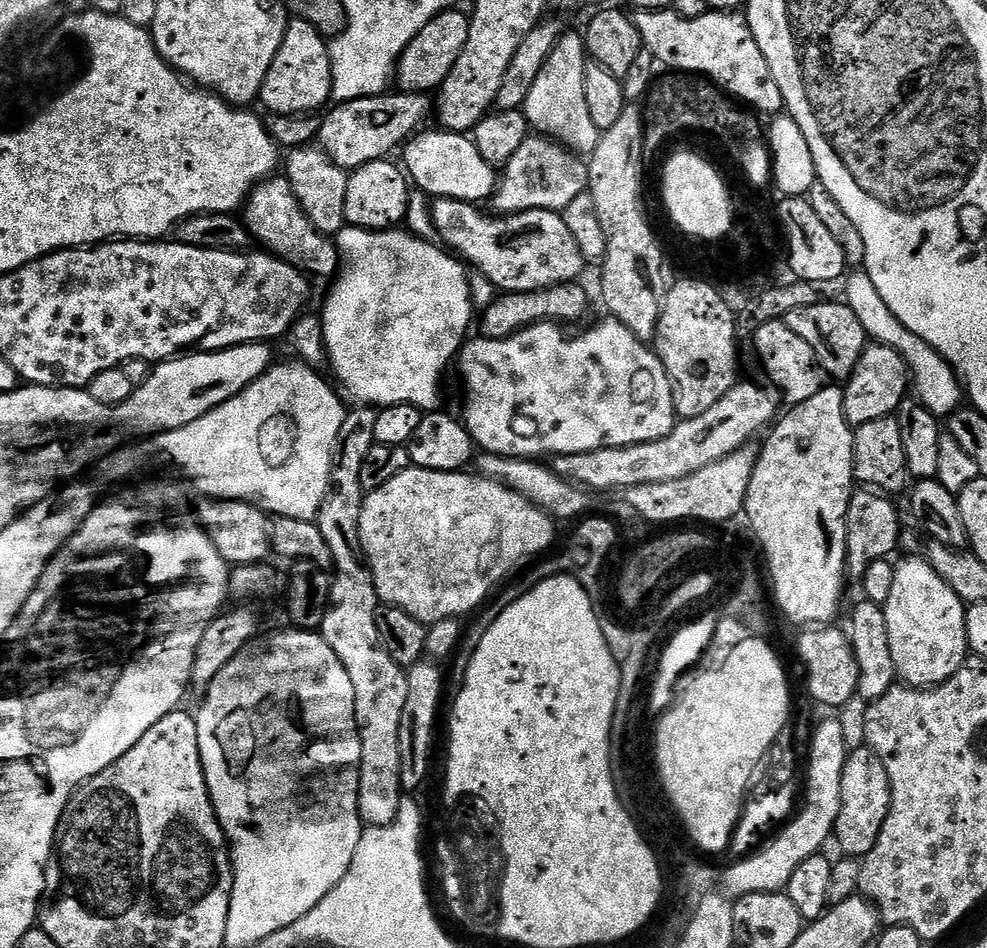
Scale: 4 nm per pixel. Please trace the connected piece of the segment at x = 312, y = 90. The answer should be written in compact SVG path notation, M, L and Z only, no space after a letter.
M289 19L282 46L278 54L274 54L270 70L266 70L266 78L258 97L259 103L264 103L269 113L291 116L319 113L319 108L323 109L332 100L332 67L328 45L329 41L320 36L318 30L310 26L310 22Z

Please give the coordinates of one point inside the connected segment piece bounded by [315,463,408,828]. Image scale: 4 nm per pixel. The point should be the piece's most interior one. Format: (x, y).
(350, 628)

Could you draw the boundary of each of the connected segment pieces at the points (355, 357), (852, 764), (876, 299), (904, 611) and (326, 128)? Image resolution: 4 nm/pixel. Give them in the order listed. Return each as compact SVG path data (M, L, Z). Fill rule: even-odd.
M346 226L335 237L336 250L340 254L340 265L334 279L332 289L328 292L328 301L324 304L322 319L324 322L324 350L327 363L332 363L338 379L344 388L356 400L364 404L376 404L380 408L389 408L392 404L413 404L421 410L436 410L440 404L440 379L448 368L448 363L457 359L458 353L469 335L468 327L472 324L472 288L468 285L468 276L464 273L465 265L455 255L442 252L427 239L414 236L399 227L377 230L374 228L354 228Z
M853 747L849 751L842 770L840 809L836 819L834 844L848 856L863 858L870 854L870 850L874 850L874 842L878 842L878 834L882 834L882 826L890 810L892 791L886 766L882 766L882 758L878 758L878 754L874 754L870 747L859 747Z
M863 270L853 271L847 277L848 285L844 288L843 299L846 301L850 310L854 310L854 318L858 318L858 322L862 322L865 337L871 338L877 344L885 344L887 348L892 348L904 359L904 365L908 367L911 383L916 388L916 396L919 403L926 410L930 410L933 416L937 418L947 418L961 407L962 401L962 385L960 379L956 377L956 372L947 362L941 358L937 352L926 342L922 342L922 338L918 338L918 334L914 334L910 330L906 330L906 326L902 326L902 322L898 322L898 318L894 318L894 314L890 314L890 306L886 306L886 302L882 302L882 298L878 294L878 290L874 290L874 282L870 282L867 272Z
M923 555L908 556L901 564L895 565L890 598L886 598L882 607L886 614L886 630L890 634L890 654L894 657L897 677L905 685L914 688L935 688L936 685L949 680L964 665L965 660L969 659L966 605L958 598L958 594L954 594L954 590L950 590L948 583Z
M392 90L382 96L336 104L327 112L328 117L325 115L320 122L319 147L340 168L355 170L375 160L391 157L396 147L397 151L417 135L425 127L424 119L433 115L434 100L426 92Z

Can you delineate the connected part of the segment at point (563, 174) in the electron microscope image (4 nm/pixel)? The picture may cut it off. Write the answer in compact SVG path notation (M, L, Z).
M532 134L526 142L522 142L522 146L514 153L514 158L510 158L510 162L499 173L490 204L500 214L525 212L531 208L560 212L570 206L578 194L585 192L587 186L588 166L577 153L557 144L555 140L549 140L547 136Z

